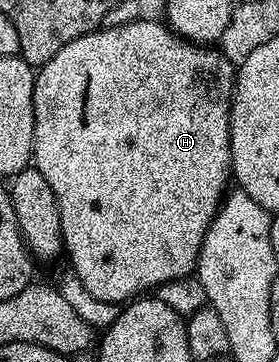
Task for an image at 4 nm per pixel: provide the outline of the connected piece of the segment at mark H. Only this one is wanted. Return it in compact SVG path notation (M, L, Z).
M146 16L137 22L125 23L121 27L92 30L89 34L71 40L51 60L36 71L33 79L33 110L37 113L37 134L33 138L33 161L39 172L43 172L55 200L59 204L61 217L61 240L64 253L69 253L71 273L79 276L83 288L95 296L95 300L107 300L118 304L128 303L138 296L148 295L157 287L190 277L197 269L197 257L205 239L207 228L221 206L231 182L231 140L229 139L229 113L233 103L234 63L229 63L225 54L209 44L188 42L164 21L152 22Z

